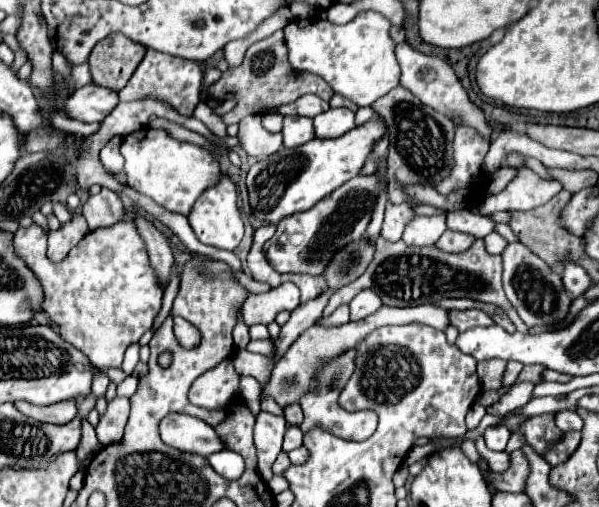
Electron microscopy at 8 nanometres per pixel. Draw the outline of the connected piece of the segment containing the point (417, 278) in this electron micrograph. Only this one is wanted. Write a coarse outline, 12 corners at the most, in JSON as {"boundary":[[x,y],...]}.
{"boundary":[[376,239],[364,275],[332,295],[324,315],[362,289],[382,305],[450,297],[502,307],[502,259],[476,239],[456,255]]}

